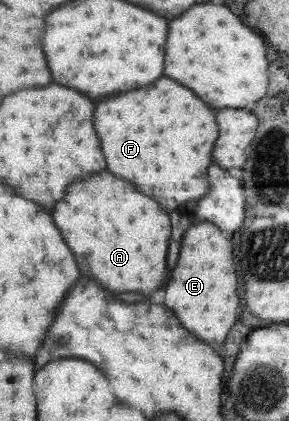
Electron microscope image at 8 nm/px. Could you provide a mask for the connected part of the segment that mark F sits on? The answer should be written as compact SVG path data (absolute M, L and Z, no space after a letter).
M166 77L144 89L116 95L94 107L94 129L100 139L108 171L156 199L164 213L178 211L184 201L208 193L206 167L218 135L214 113L194 93Z

